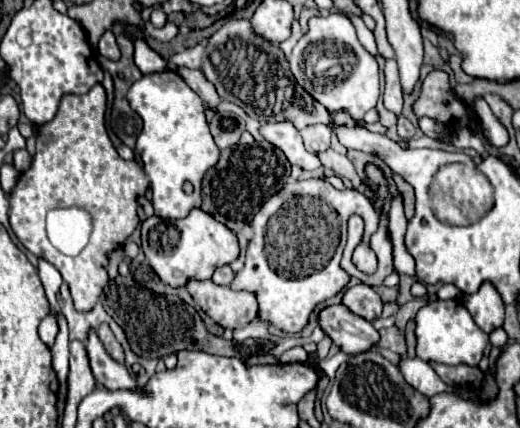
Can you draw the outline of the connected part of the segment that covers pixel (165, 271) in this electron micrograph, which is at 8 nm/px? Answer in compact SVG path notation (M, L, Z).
M195 208L183 220L163 220L151 216L141 228L141 246L149 266L169 286L185 286L189 280L209 280L215 268L231 264L239 256L237 236L211 214Z

